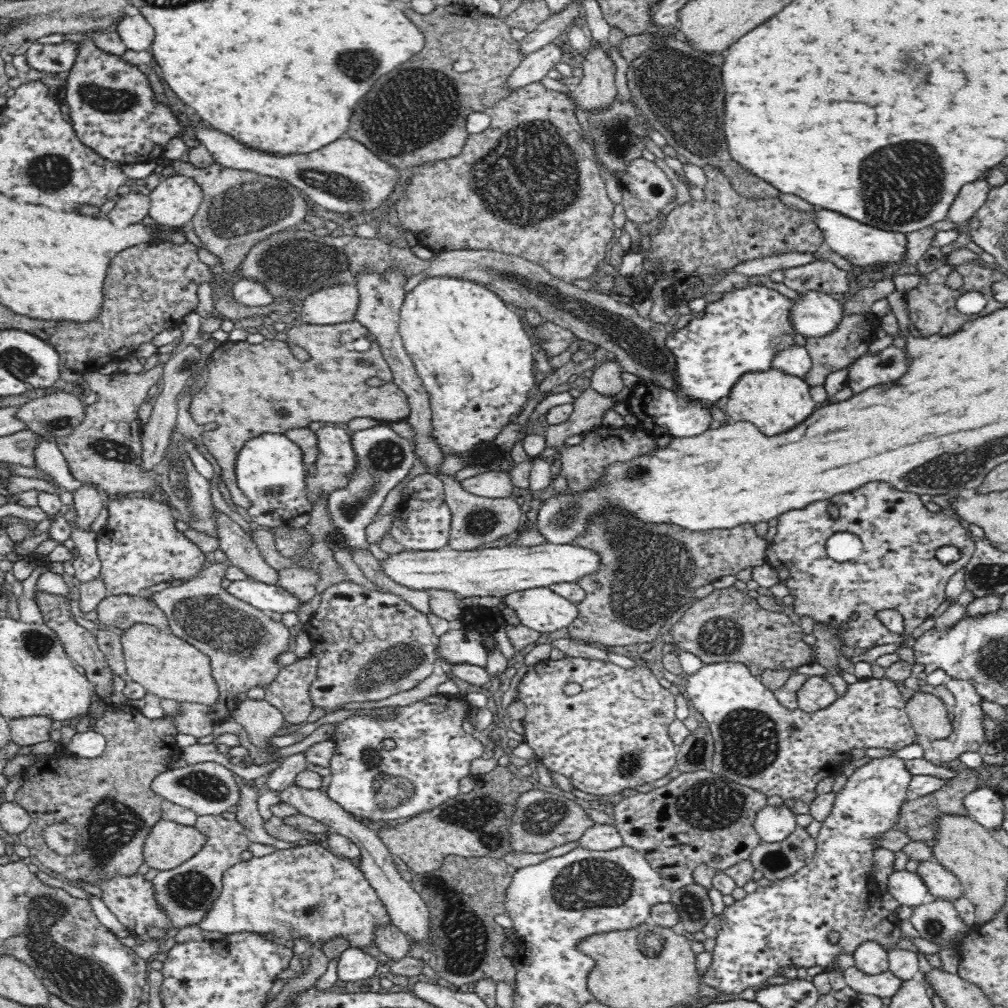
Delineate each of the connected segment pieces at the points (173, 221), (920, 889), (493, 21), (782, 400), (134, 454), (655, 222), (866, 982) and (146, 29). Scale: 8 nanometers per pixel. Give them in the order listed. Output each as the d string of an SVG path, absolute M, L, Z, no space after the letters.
M177 174L162 178L149 198L150 217L162 226L178 228L190 225L203 201L203 191L193 178Z
M904 870L893 871L887 878L886 888L900 905L910 907L927 903L933 897L916 873Z
M409 5L404 10L408 20L423 34L423 47L408 62L404 62L404 66L396 66L396 70L390 70L374 82L372 90L364 94L364 100L354 106L346 134L398 170L460 154L469 134L465 118L474 111L489 112L491 106L509 95L503 82L524 58L519 53L518 41L512 39L503 19L486 16L472 5L436 6L428 15L416 13Z
M774 366L763 371L744 373L727 396L725 414L731 422L750 422L768 436L780 434L793 429L818 407L808 394L809 388L802 377L784 373Z
M157 365L153 367L152 369L146 371L145 373L126 373L125 375L122 372L116 372L112 374L101 374L98 370L91 371L90 373L81 373L84 380L86 381L86 384L88 384L90 392L94 392L97 396L97 400L92 405L86 405L86 418L84 418L84 422L82 424L76 426L74 428L72 434L70 436L66 436L66 438L58 438L57 440L57 446L61 450L61 453L64 455L64 458L66 459L67 464L70 466L72 475L78 479L81 483L84 481L94 481L96 485L98 485L99 490L102 492L102 494L105 497L115 497L115 496L121 496L121 495L133 495L133 494L142 494L144 492L160 492L160 486L159 486L159 474L157 474L156 470L145 470L143 468L142 463L142 441L141 441L141 432L142 432L142 426L140 425L140 421L138 417L136 417L136 412L142 404L142 402L146 399L146 396L148 396L148 392L150 392L150 387L156 380L158 381L163 374L163 367L160 365Z
M706 163L701 167L706 178L706 183L702 188L704 200L691 198L689 203L678 204L672 208L666 216L660 211L660 214L656 214L652 220L635 224L640 238L631 238L629 250L626 252L626 254L640 253L644 260L649 261L656 280L680 280L670 282L670 286L666 286L666 294L669 294L669 297L662 300L666 304L666 309L688 305L696 298L703 299L706 293L702 290L696 291L696 288L718 284L728 274L734 273L739 265L746 262L787 253L813 254L825 248L822 232L816 227L814 216L810 212L792 210L780 202L779 198L744 197L734 189L734 185L718 165Z
M856 965L844 969L844 976L847 985L857 994L870 994L870 996L878 996L878 998L885 996L890 998L902 982L889 970L878 974L866 974Z
M140 13L134 16L124 14L118 19L116 30L128 50L149 51L152 38L154 38L154 30Z

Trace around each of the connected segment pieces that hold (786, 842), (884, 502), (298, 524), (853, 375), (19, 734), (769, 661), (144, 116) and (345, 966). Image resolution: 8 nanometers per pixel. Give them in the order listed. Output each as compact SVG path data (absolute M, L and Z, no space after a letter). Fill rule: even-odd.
M797 826L796 830L780 842L757 844L750 855L755 870L760 870L768 880L784 880L794 876L803 866L813 861L815 840L804 828Z
M868 482L852 492L836 494L830 500L814 502L804 508L779 514L776 534L766 547L765 559L772 567L778 582L787 586L792 596L792 610L800 619L810 618L814 625L823 624L825 628L837 630L839 642L848 648L869 649L902 640L899 634L890 631L878 619L882 610L896 610L902 616L902 626L908 634L936 612L936 608L945 601L944 589L948 580L972 558L975 540L960 525L956 516L927 510L918 499L918 494L896 490L887 482ZM839 530L852 532L862 539L863 552L851 562L836 562L825 551L827 538ZM944 545L960 548L962 558L948 566L940 564L934 558L933 552L935 548ZM852 612L859 614L855 621L848 620Z
M262 433L251 438L237 454L238 487L252 501L248 514L253 524L270 528L303 528L310 520L314 501L308 495L304 453L288 435Z
M890 345L878 355L862 355L848 369L848 386L853 393L862 392L871 386L900 378L906 372L903 349Z
M24 716L7 720L11 741L21 748L51 740L51 731L57 723L48 716Z
M731 586L698 599L669 630L675 648L696 654L703 663L743 662L752 675L762 675L765 670L790 671L814 662L814 648L803 642L800 626L783 613L762 609L747 592Z
M89 38L84 40L82 48L78 50L76 62L65 79L66 92L64 92L64 100L70 110L75 133L80 142L104 158L120 164L161 161L166 142L173 136L181 135L178 119L174 119L170 109L154 104L152 90L141 67L124 63L119 57L97 49Z
M348 948L342 952L338 962L338 978L340 980L363 980L372 978L378 970L376 954L364 952L360 948Z

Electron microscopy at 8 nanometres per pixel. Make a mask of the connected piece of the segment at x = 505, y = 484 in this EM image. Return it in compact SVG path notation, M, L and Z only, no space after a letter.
M484 472L461 480L462 486L471 493L486 498L511 498L514 483L509 472Z

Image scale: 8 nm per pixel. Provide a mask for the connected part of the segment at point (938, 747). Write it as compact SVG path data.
M947 678L944 684L950 689L950 692L954 694L956 699L956 704L953 708L955 721L952 723L953 732L951 736L948 736L947 740L934 741L931 747L924 749L924 760L934 764L934 766L948 766L962 752L980 752L979 745L986 739L982 728L982 718L984 718L984 712L980 707L982 698L979 696L973 681Z

